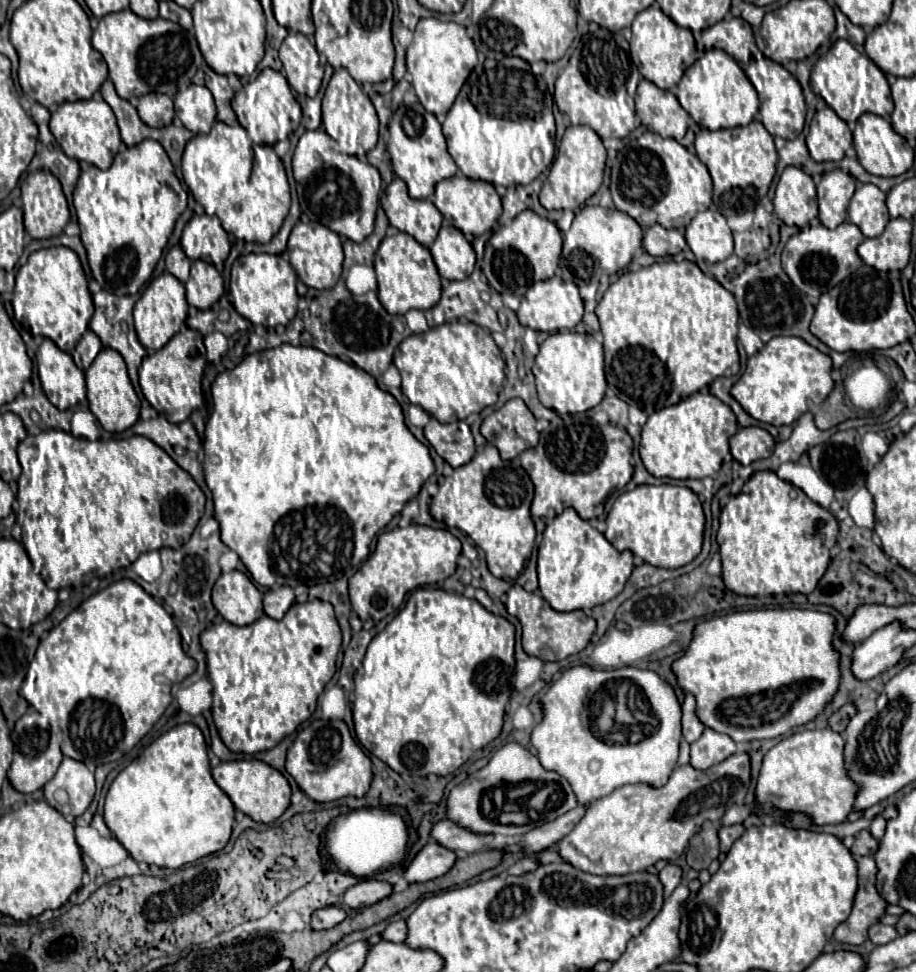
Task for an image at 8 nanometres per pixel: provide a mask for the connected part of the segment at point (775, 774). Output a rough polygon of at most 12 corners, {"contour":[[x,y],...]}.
{"contour":[[795,732],[763,758],[757,802],[841,824],[861,786],[845,740]]}

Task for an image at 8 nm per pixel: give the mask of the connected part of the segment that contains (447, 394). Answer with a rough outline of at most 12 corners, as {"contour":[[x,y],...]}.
{"contour":[[447,322],[393,354],[401,390],[439,422],[497,402],[491,334]]}

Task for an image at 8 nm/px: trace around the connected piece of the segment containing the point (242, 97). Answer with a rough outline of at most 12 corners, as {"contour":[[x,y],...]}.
{"contour":[[265,68],[231,106],[253,144],[287,139],[302,118],[285,76]]}

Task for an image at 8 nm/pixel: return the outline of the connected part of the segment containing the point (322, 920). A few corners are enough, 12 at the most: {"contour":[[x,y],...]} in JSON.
{"contour":[[335,906],[317,910],[311,926],[329,930],[347,918],[347,912]]}

